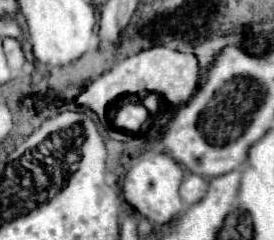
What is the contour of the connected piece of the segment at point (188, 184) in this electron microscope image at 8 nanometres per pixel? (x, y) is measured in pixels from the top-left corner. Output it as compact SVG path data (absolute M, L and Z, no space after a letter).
M188 173L180 185L180 197L186 205L194 205L198 203L198 199L202 199L202 195L206 195L206 189L208 189L208 183L204 177Z

